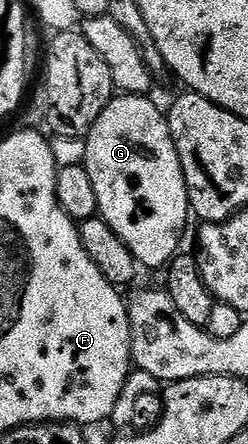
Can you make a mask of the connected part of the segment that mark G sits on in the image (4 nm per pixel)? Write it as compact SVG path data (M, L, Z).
M125 93L111 99L84 140L84 166L96 189L100 218L132 249L143 268L162 269L179 254L178 242L192 212L170 124L152 100Z

